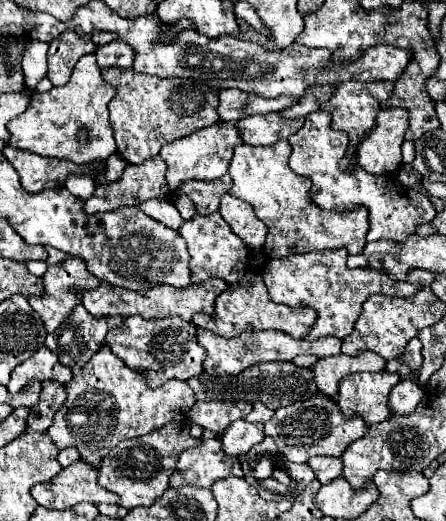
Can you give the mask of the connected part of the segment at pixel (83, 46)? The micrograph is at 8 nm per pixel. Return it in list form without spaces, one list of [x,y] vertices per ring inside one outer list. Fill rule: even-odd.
[[[70,29],[58,35],[48,49],[48,79],[52,81],[52,85],[58,87],[68,83],[76,61],[94,51],[96,51],[96,45],[92,41],[76,37],[74,31]]]

